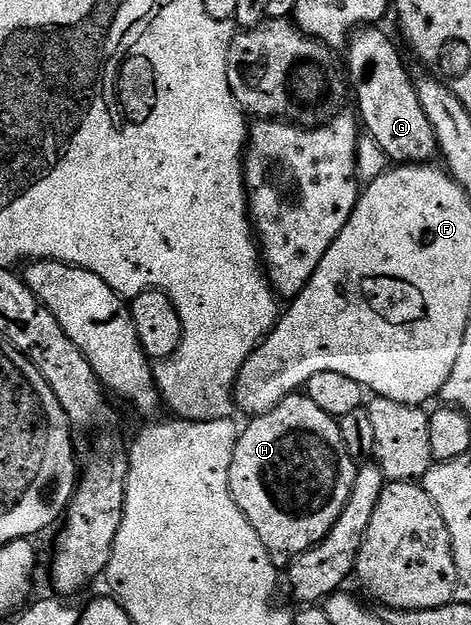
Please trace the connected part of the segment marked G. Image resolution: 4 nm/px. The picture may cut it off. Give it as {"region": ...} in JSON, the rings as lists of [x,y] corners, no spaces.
{"region":[[[364,27],[355,32],[346,47],[346,73],[351,84],[355,86],[354,101],[360,104],[359,120],[366,130],[367,136],[373,137],[386,151],[389,162],[392,163],[428,163],[437,156],[436,136],[434,127],[430,127],[430,119],[426,119],[426,111],[422,111],[422,103],[418,103],[418,91],[414,77],[408,74],[404,66],[404,57],[398,46],[392,42],[388,33],[383,33],[380,27]]]}

